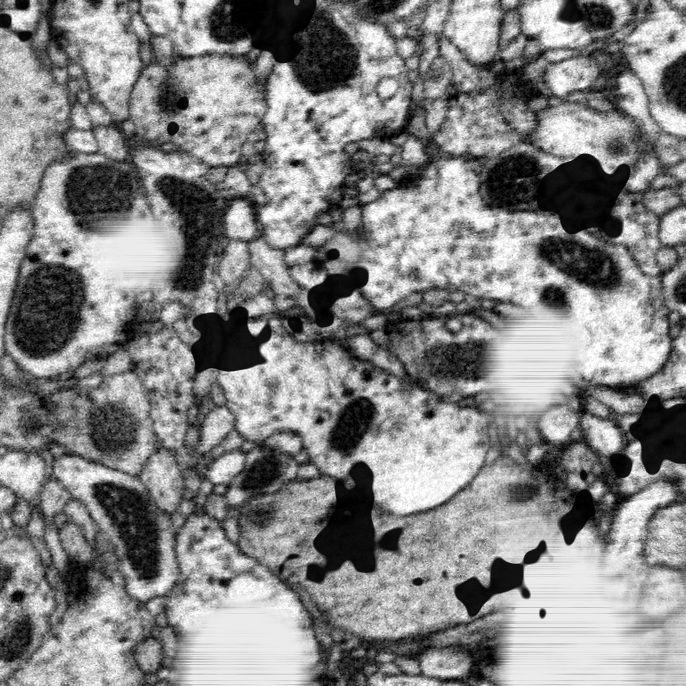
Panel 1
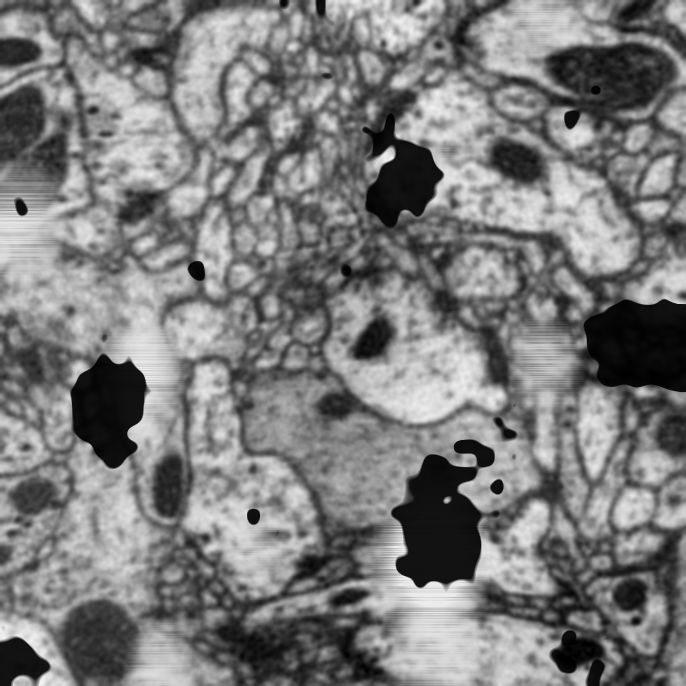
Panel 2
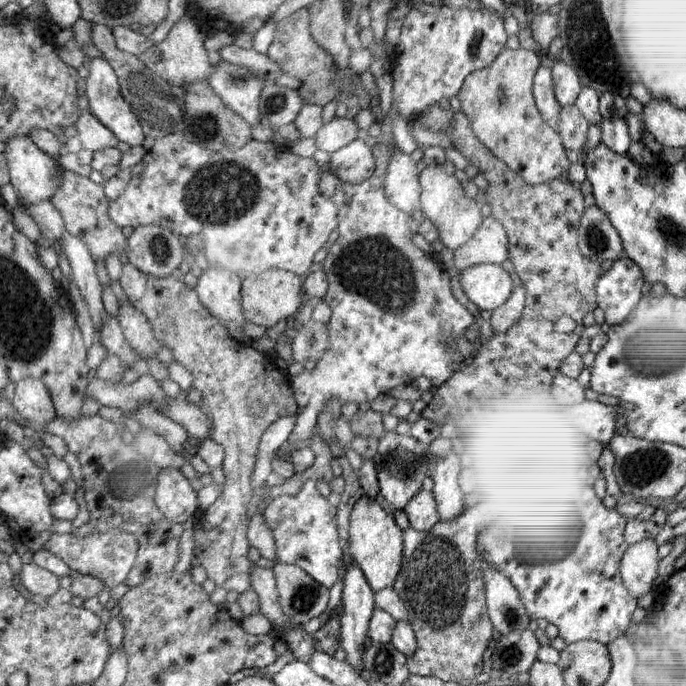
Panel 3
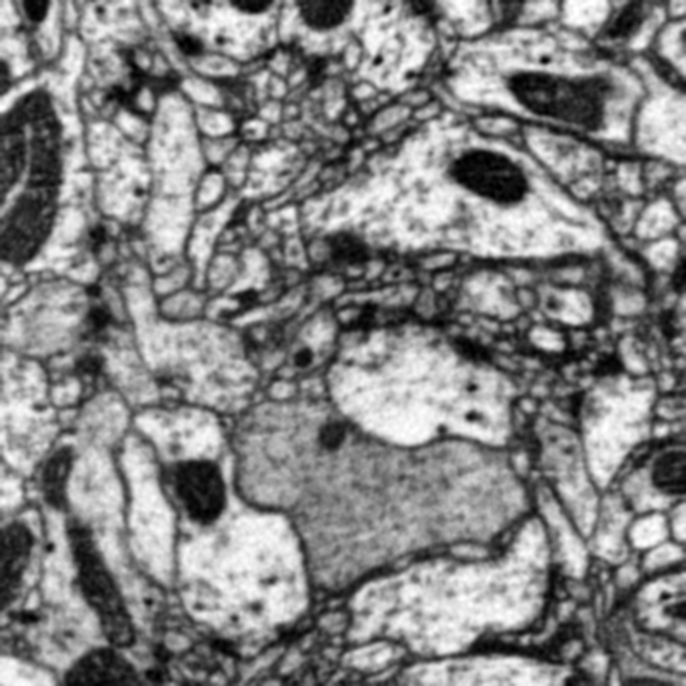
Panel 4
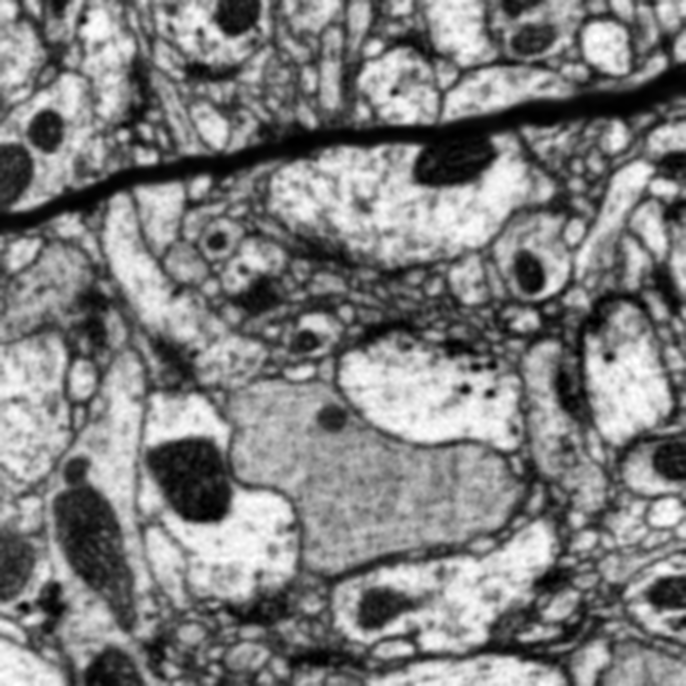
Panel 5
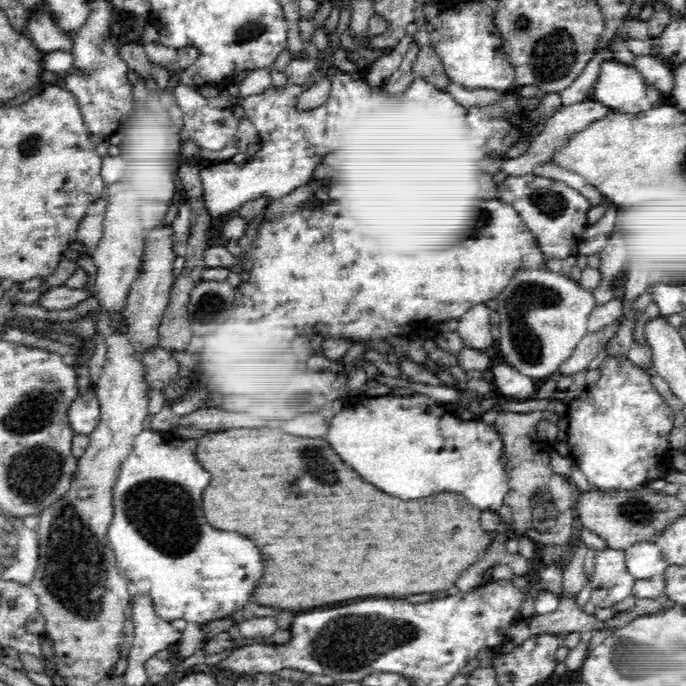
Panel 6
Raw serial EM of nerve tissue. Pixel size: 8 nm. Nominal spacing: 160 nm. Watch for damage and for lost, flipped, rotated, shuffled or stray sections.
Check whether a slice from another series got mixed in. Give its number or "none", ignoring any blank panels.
3

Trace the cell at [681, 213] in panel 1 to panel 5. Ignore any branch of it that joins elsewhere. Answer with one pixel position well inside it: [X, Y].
[625, 189]

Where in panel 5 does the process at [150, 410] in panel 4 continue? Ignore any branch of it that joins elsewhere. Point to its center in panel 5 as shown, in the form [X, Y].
[241, 546]

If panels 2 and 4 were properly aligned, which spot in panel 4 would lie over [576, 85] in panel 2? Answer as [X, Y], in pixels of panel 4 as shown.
[563, 112]

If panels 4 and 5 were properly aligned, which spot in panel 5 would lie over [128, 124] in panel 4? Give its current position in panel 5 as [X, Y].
[135, 146]

